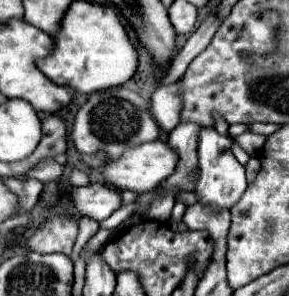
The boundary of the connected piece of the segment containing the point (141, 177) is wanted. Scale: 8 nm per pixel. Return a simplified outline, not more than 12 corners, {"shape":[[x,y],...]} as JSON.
{"shape":[[165,141],[127,149],[101,173],[121,191],[149,193],[177,165]]}

